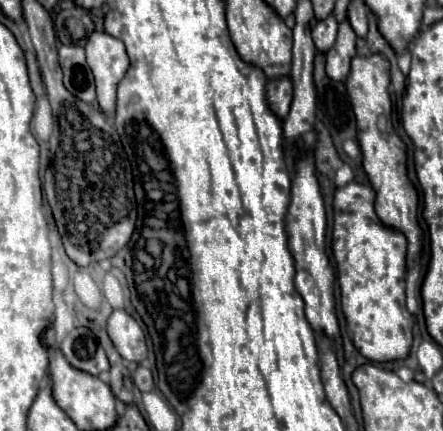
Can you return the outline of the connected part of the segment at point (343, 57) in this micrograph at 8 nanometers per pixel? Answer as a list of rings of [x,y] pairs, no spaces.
[[[344,19],[338,27],[338,37],[332,49],[326,53],[326,73],[334,81],[344,81],[350,71],[352,57],[358,55],[356,51],[356,33],[350,27],[350,21]]]

